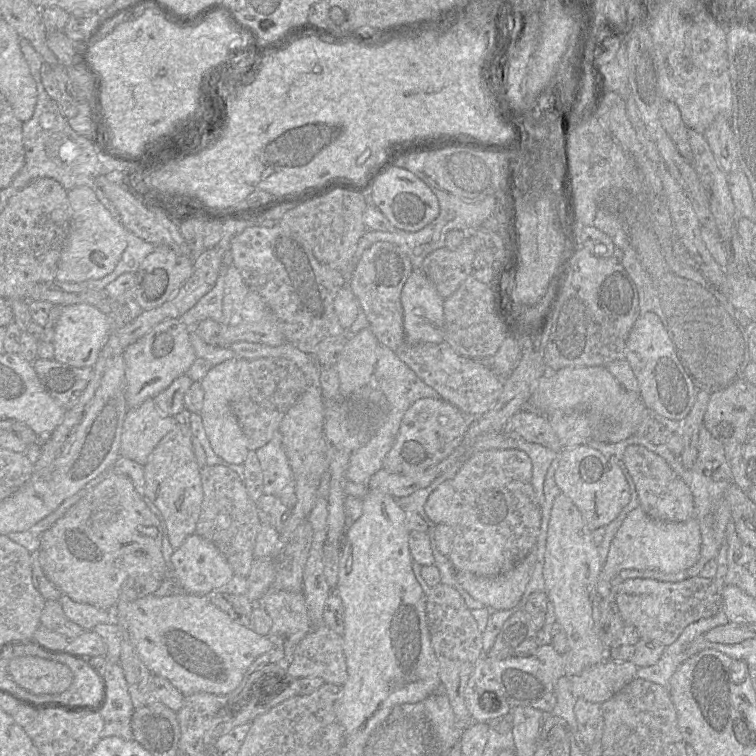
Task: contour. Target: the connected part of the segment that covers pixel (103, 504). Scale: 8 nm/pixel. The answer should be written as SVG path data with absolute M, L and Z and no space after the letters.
M112 474L94 487L41 536L40 560L44 574L60 591L77 603L113 611L125 581L139 575L165 578L168 566L162 553L162 529L157 516L136 491L132 480Z

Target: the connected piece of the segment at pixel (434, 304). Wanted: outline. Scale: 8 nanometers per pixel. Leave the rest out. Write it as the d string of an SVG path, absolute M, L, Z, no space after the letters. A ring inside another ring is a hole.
M414 268L400 295L404 337L408 343L444 341L443 300L422 269Z

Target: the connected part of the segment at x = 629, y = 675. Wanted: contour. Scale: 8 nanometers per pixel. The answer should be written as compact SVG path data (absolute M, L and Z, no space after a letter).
M607 660L569 677L576 699L601 704L636 678L638 667L631 661Z

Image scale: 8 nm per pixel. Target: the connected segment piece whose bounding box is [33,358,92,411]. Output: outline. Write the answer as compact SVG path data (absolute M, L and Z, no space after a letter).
M37 358L33 368L46 392L64 409L70 410L87 387L92 368L73 368L56 360Z

